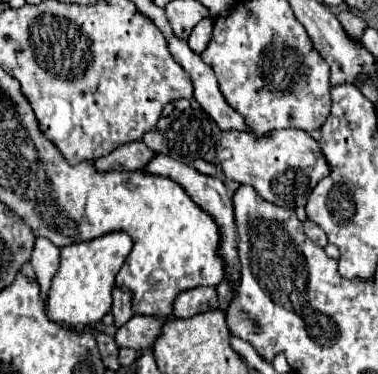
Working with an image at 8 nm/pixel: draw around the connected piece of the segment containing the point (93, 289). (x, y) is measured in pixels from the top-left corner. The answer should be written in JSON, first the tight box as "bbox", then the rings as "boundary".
{"bbox":[47,231,133,327],"boundary":[[[111,231],[97,239],[63,247],[61,265],[49,289],[47,317],[55,323],[63,323],[69,327],[95,325],[97,321],[101,321],[111,311],[111,291],[115,287],[115,275],[129,257],[131,249],[133,241],[125,231]]]}

